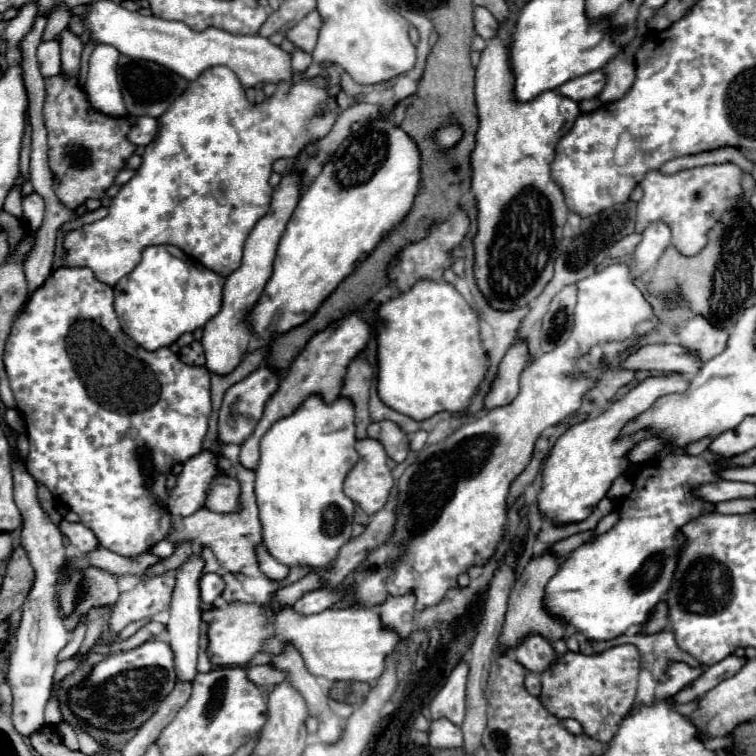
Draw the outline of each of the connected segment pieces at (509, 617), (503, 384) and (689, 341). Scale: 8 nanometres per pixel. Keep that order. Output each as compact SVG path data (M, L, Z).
M547 547L541 555L529 561L529 565L521 573L521 577L515 581L515 587L509 595L509 609L505 615L505 627L503 627L499 643L505 643L505 647L513 649L513 643L517 643L517 639L521 639L525 631L537 631L539 635L545 635L547 639L561 639L565 635L567 623L559 617L553 617L545 605L545 587L549 579L559 571L559 567L561 567L561 557L555 555L551 547Z
M517 337L505 357L501 359L499 373L491 385L491 393L485 397L485 407L495 409L511 403L519 395L519 377L529 361L529 345L523 337Z
M701 315L687 321L687 325L679 331L679 343L695 351L703 361L719 355L727 347L727 339L727 329L713 327L713 323Z

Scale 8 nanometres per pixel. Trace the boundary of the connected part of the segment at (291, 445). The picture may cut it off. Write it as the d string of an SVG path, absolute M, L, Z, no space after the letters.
M311 395L291 415L273 423L273 427L263 435L255 497L263 525L263 543L279 563L313 565L321 569L329 565L341 545L351 539L353 501L343 493L343 479L359 459L355 451L357 439L353 419L355 407L347 397L337 397L333 403L325 403L321 395Z

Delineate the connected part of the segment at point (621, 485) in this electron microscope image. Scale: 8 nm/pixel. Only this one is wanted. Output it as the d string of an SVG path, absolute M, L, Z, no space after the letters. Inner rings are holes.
M623 475L621 479L617 479L617 481L613 483L613 487L609 489L609 495L607 495L607 497L617 497L617 499L619 499L619 497L625 497L631 489L633 489L631 481Z

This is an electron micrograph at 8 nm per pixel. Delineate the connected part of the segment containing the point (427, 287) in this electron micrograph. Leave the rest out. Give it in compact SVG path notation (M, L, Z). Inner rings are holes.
M417 281L407 293L399 293L379 307L379 383L377 391L381 401L411 419L425 421L439 411L459 413L465 411L477 395L487 375L487 351L479 335L479 317L461 297L461 293L445 281Z

